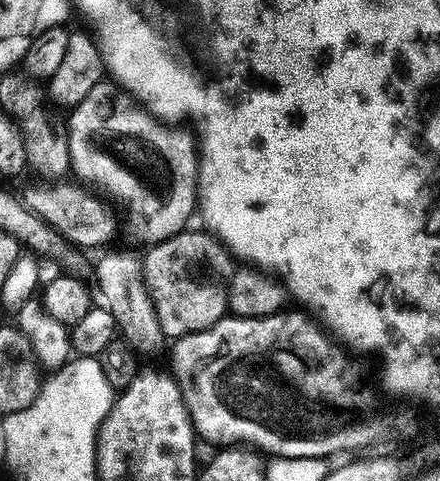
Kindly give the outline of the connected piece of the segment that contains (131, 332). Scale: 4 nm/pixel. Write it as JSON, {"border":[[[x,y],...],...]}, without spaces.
{"border":[[[110,251],[98,259],[98,291],[96,287],[97,306],[106,307],[108,313],[118,322],[121,338],[139,356],[158,355],[168,346],[164,329],[156,317],[152,297],[146,288],[144,277],[138,279],[138,269],[142,266],[141,258],[126,251]]]}

